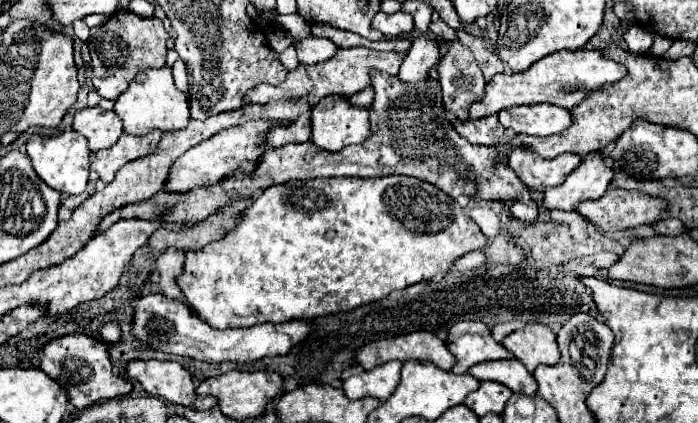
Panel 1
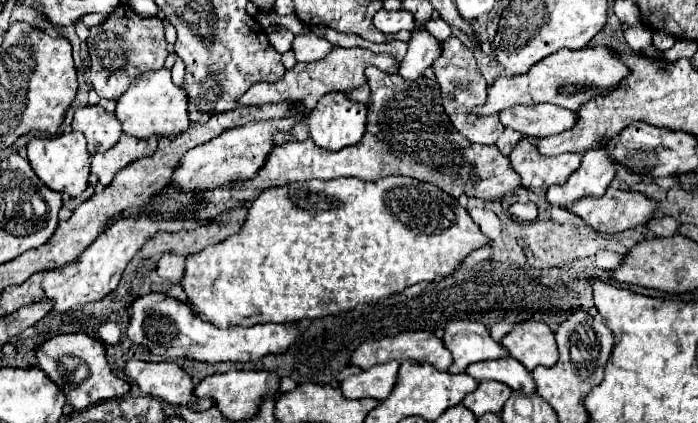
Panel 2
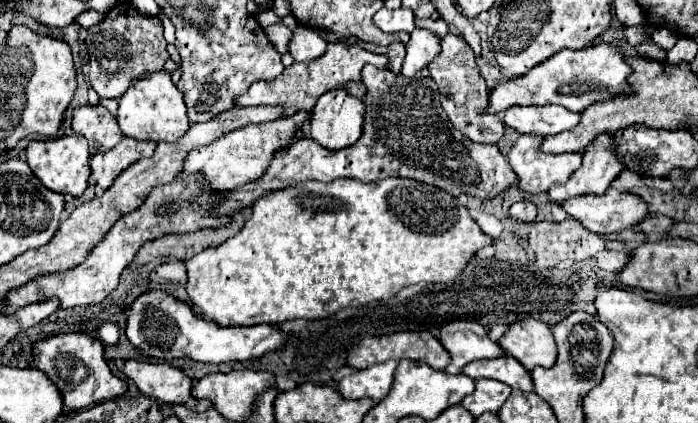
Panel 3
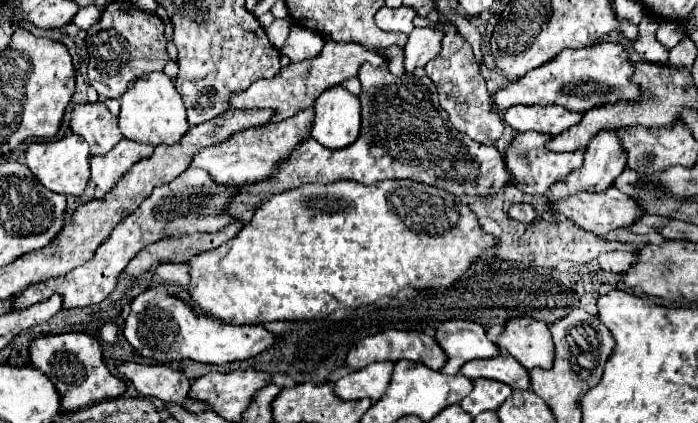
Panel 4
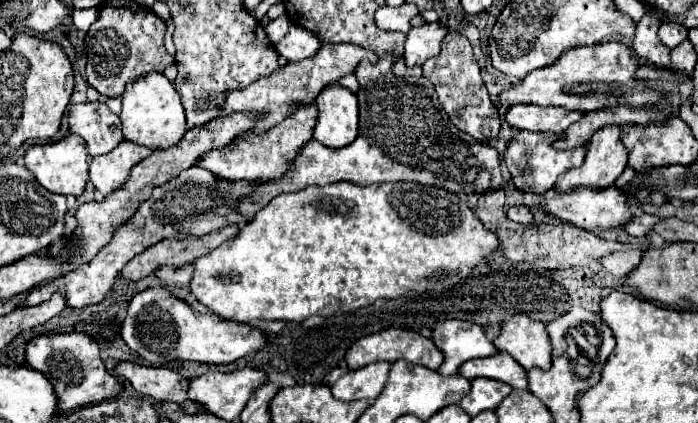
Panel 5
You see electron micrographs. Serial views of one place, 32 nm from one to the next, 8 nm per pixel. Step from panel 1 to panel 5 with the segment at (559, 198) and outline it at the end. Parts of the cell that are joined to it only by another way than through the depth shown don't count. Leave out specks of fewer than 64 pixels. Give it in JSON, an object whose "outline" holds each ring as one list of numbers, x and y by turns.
{"outline":[[600,128,586,148,584,164,566,172,552,192,570,192,580,186,608,188,624,172,628,152,620,142,620,128]]}

